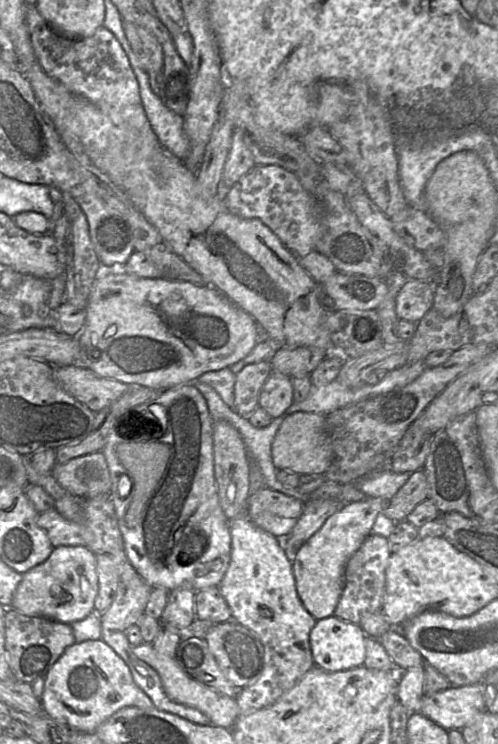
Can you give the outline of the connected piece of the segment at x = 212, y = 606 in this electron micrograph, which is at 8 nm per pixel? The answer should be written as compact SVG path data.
M211 586L196 592L196 619L213 624L232 621L231 610L220 592L219 586Z

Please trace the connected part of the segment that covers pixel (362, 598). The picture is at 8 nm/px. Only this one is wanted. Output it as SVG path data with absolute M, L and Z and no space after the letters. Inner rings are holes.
M371 534L361 547L351 556L345 567L345 586L334 612L334 616L344 621L360 625L366 612L382 611L386 569L391 556L387 538Z

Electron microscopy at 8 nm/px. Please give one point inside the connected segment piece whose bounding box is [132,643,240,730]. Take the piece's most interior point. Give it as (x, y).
(223, 711)

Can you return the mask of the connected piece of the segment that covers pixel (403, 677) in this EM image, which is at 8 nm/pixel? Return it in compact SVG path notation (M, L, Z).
M413 667L400 671L397 686L397 699L410 715L419 713L424 695L425 667Z

